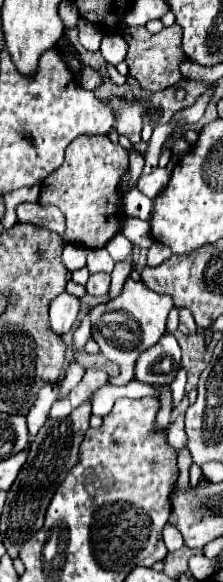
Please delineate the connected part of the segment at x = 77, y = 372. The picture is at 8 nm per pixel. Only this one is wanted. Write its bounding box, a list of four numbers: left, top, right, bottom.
[57,362,85,400]

